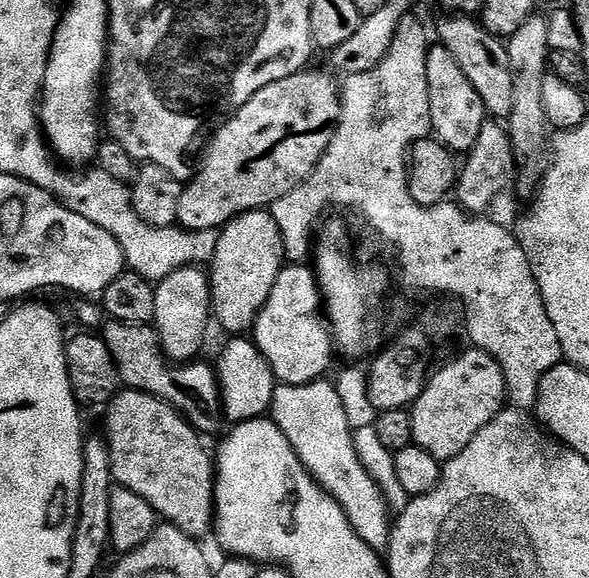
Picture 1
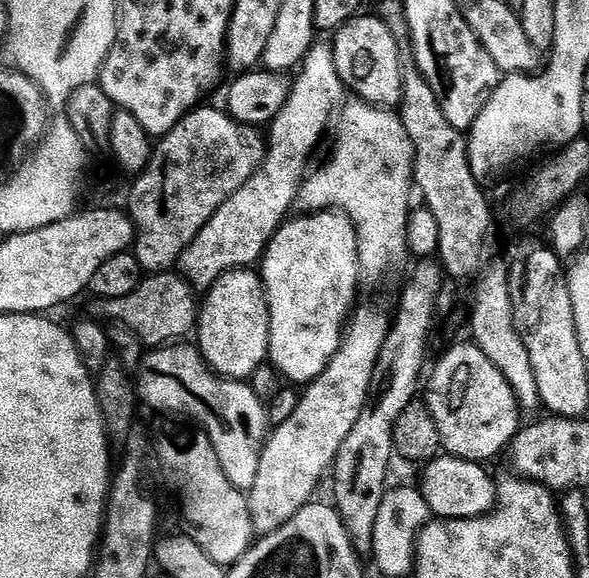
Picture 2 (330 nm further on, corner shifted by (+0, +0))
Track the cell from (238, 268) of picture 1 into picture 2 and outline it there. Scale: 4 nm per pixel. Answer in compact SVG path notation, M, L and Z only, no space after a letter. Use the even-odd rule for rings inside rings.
M237 268L226 273L214 286L207 289L205 298L198 308L198 347L204 355L204 361L211 366L217 376L225 380L244 382L251 378L259 368L265 367L268 355L268 339L270 338L270 314L268 313L268 296L264 292L264 282L255 271Z

